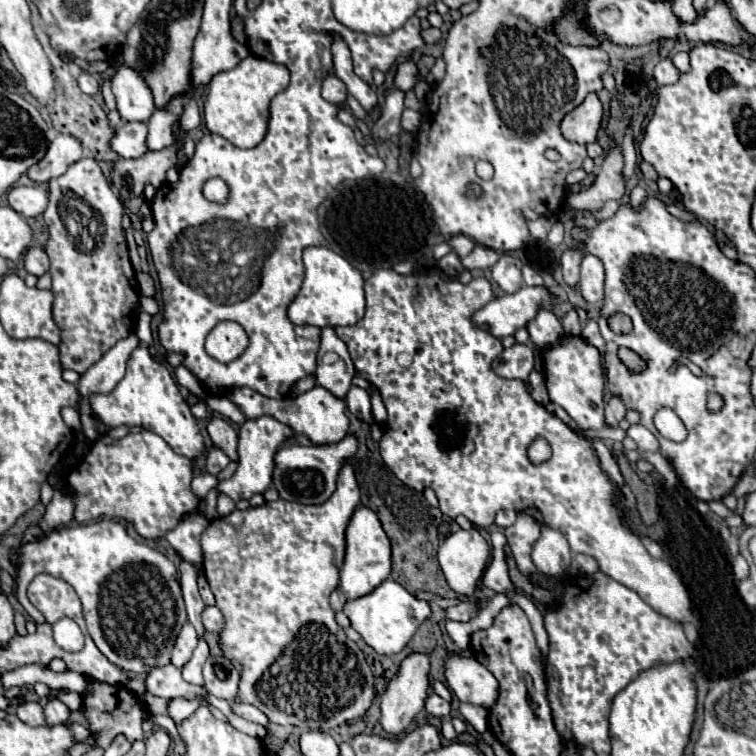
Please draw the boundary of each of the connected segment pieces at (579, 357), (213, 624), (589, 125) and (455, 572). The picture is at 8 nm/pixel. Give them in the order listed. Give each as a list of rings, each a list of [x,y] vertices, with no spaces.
[[[562,336],[554,346],[544,348],[544,376],[548,396],[554,404],[562,406],[580,428],[604,428],[604,382],[600,352],[582,336]]]
[[[206,606],[204,612],[202,612],[202,622],[204,622],[204,628],[206,630],[218,634],[222,630],[224,618],[222,618],[222,612],[216,606]]]
[[[588,94],[580,106],[568,112],[560,124],[560,132],[566,140],[576,144],[590,144],[596,140],[602,122],[602,104],[596,94]]]
[[[476,528],[450,534],[438,548],[438,562],[446,582],[460,596],[470,596],[474,592],[488,558],[490,546]]]

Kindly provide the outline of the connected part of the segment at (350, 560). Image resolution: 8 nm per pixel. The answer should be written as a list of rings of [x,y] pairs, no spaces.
[[[358,506],[346,528],[346,558],[340,568],[340,590],[346,598],[358,598],[372,592],[380,582],[390,576],[390,542],[388,536],[370,508]]]

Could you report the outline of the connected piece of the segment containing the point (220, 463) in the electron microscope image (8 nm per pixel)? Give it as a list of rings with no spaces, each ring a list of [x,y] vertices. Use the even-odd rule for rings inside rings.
[[[212,446],[210,450],[208,450],[208,454],[206,454],[206,470],[210,472],[210,474],[218,474],[218,472],[222,472],[226,466],[228,466],[228,462],[230,462],[230,458],[226,456],[226,452],[222,452],[222,448],[218,448],[218,446]]]

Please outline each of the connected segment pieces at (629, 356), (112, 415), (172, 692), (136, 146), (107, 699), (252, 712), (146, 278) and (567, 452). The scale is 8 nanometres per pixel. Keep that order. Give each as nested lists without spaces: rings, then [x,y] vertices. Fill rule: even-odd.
[[[620,348],[620,358],[622,358],[622,362],[626,364],[626,366],[630,366],[630,368],[634,368],[634,370],[642,370],[646,364],[640,360],[640,356],[638,354],[634,354],[634,352],[630,352],[630,350],[626,350],[626,348]]]
[[[146,312],[140,314],[140,321],[136,323],[135,328],[140,345],[132,352],[132,358],[128,360],[126,376],[118,382],[118,386],[108,396],[102,396],[102,394],[92,396],[92,410],[104,424],[112,428],[122,426],[122,424],[140,424],[146,430],[160,434],[172,446],[174,452],[186,458],[196,458],[204,450],[204,440],[190,412],[190,406],[180,396],[180,390],[174,378],[160,362],[152,360],[150,356],[150,346],[154,342],[150,329],[151,320],[150,314]]]
[[[168,664],[164,668],[152,668],[150,674],[146,676],[146,692],[154,694],[158,698],[166,698],[166,700],[172,700],[172,698],[206,700],[206,696],[208,696],[204,686],[194,686],[194,684],[182,680],[182,672],[174,664]]]
[[[122,122],[122,126],[116,130],[116,136],[112,138],[112,148],[122,158],[140,158],[142,154],[148,152],[146,136],[148,136],[146,124]]]
[[[89,676],[85,678],[87,683],[90,684],[90,692],[84,696],[84,712],[86,712],[86,716],[90,720],[90,728],[86,730],[82,724],[74,724],[72,732],[74,732],[76,742],[84,740],[92,732],[98,734],[96,744],[102,746],[102,748],[106,748],[114,740],[114,736],[118,736],[118,734],[124,734],[130,742],[142,740],[142,722],[146,718],[146,710],[144,710],[142,702],[122,686],[108,686],[108,684],[96,682],[94,678]]]
[[[242,702],[232,704],[232,710],[234,710],[234,714],[238,714],[238,716],[242,716],[242,718],[250,720],[250,722],[256,722],[256,724],[260,724],[260,726],[264,726],[264,728],[268,730],[270,718],[268,718],[262,710],[258,710],[258,708],[250,706],[250,704],[242,704]]]
[[[138,272],[138,274],[136,274],[136,278],[138,278],[138,284],[140,284],[142,294],[146,294],[146,296],[154,298],[154,294],[156,294],[156,286],[154,286],[152,276],[150,276],[148,272]]]
[[[378,270],[374,272],[366,284],[364,284],[364,290],[366,290],[366,314],[362,320],[358,320],[354,326],[346,326],[346,328],[336,328],[336,334],[338,338],[348,346],[348,352],[352,356],[352,362],[354,362],[354,368],[356,368],[356,376],[360,378],[366,378],[368,382],[372,382],[380,396],[382,396],[382,402],[388,410],[388,420],[386,420],[386,430],[384,430],[384,438],[380,440],[380,454],[382,454],[382,460],[386,462],[386,466],[394,472],[394,476],[398,476],[398,480],[402,480],[406,486],[422,492],[426,486],[430,486],[438,500],[440,500],[440,510],[450,516],[450,518],[456,518],[458,514],[464,514],[474,526],[478,528],[488,528],[494,524],[494,516],[500,508],[514,508],[516,512],[520,514],[530,514],[532,518],[536,518],[538,522],[542,524],[548,524],[548,526],[554,526],[558,528],[570,548],[574,552],[582,552],[582,554],[590,554],[596,558],[600,570],[604,574],[608,574],[610,578],[622,582],[624,586],[628,586],[630,590],[634,590],[646,604],[650,604],[658,614],[674,620],[674,622],[680,622],[680,624],[686,624],[686,622],[692,622],[696,624],[698,622],[698,616],[694,616],[694,606],[692,606],[692,600],[690,600],[690,594],[682,582],[682,578],[676,574],[676,570],[666,562],[666,560],[658,560],[658,558],[652,558],[646,548],[642,546],[640,538],[626,528],[624,520],[622,520],[622,514],[620,514],[620,508],[614,504],[614,498],[618,498],[618,488],[610,482],[610,478],[600,470],[600,462],[598,462],[598,456],[594,454],[594,446],[588,438],[576,434],[574,430],[570,430],[558,416],[550,414],[544,406],[536,404],[534,398],[530,396],[528,392],[528,386],[526,382],[516,382],[516,380],[504,380],[504,378],[498,378],[494,372],[492,372],[492,360],[504,350],[500,340],[494,338],[492,334],[484,332],[484,330],[478,330],[474,328],[472,324],[472,314],[474,310],[482,308],[486,302],[490,302],[494,298],[492,294],[492,288],[490,288],[490,282],[486,278],[474,278],[468,286],[460,284],[458,280],[448,280],[444,278],[440,272],[434,272],[434,274],[412,274],[412,276],[400,276],[396,274],[394,270]],[[400,356],[408,356],[406,360],[406,366],[402,366],[400,362]],[[536,436],[544,436],[550,444],[552,444],[552,458],[546,462],[546,472],[542,472],[542,466],[532,466],[528,462],[528,456],[526,456],[526,448],[528,444],[536,438]]]

